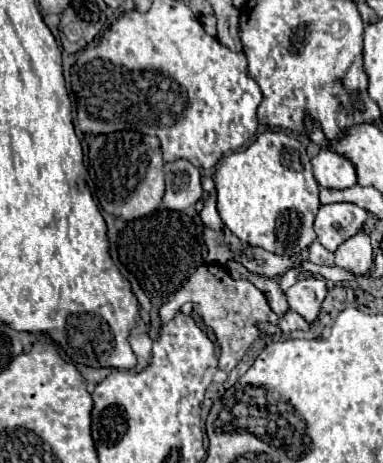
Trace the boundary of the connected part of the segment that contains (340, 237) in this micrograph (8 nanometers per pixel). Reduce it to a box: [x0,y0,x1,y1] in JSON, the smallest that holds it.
[315,203,367,251]

